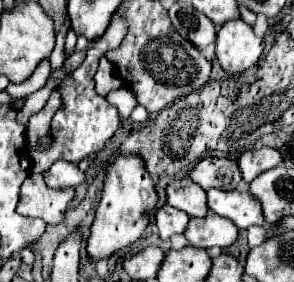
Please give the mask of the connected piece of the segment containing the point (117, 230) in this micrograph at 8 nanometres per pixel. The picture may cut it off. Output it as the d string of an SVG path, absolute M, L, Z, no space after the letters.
M117 155L117 159L107 165L105 181L101 191L101 201L95 209L95 221L91 225L91 235L87 241L87 251L91 259L107 259L111 253L131 245L141 237L149 223L149 211L155 209L157 193L149 173L145 171L145 163L137 159L137 155Z

